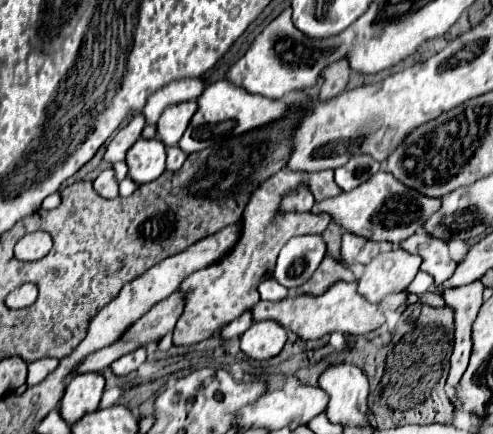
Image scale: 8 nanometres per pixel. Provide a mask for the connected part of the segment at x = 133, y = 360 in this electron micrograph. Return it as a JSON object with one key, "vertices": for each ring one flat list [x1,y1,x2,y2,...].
{"vertices":[[140,347,138,351,116,359,116,361,110,365,110,369,112,369,116,375,128,375,128,373,136,371,144,361,146,361,146,349]]}

